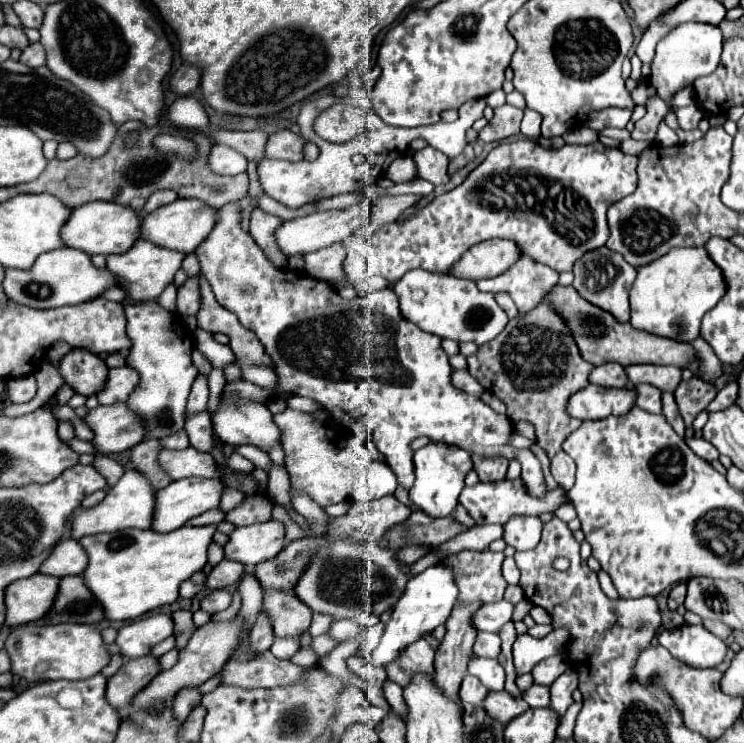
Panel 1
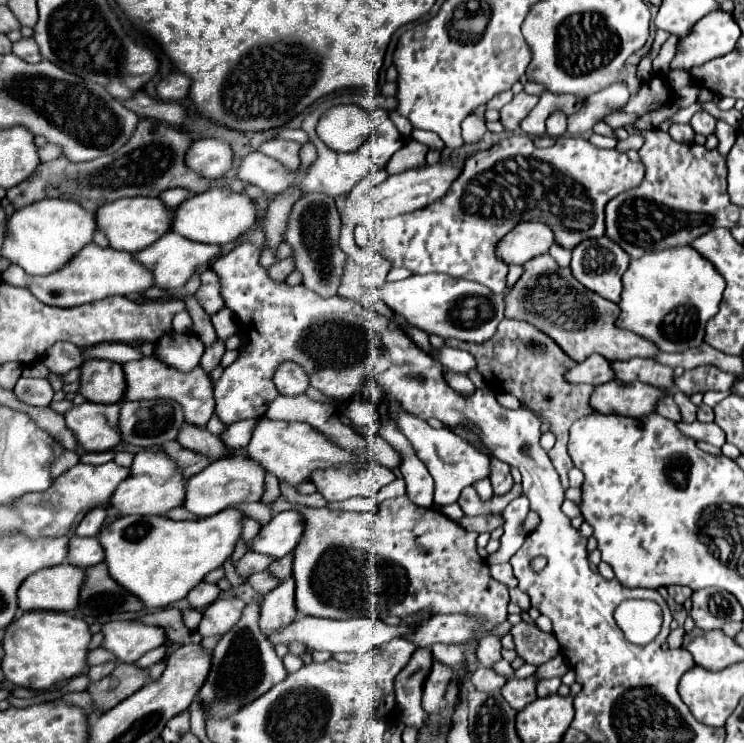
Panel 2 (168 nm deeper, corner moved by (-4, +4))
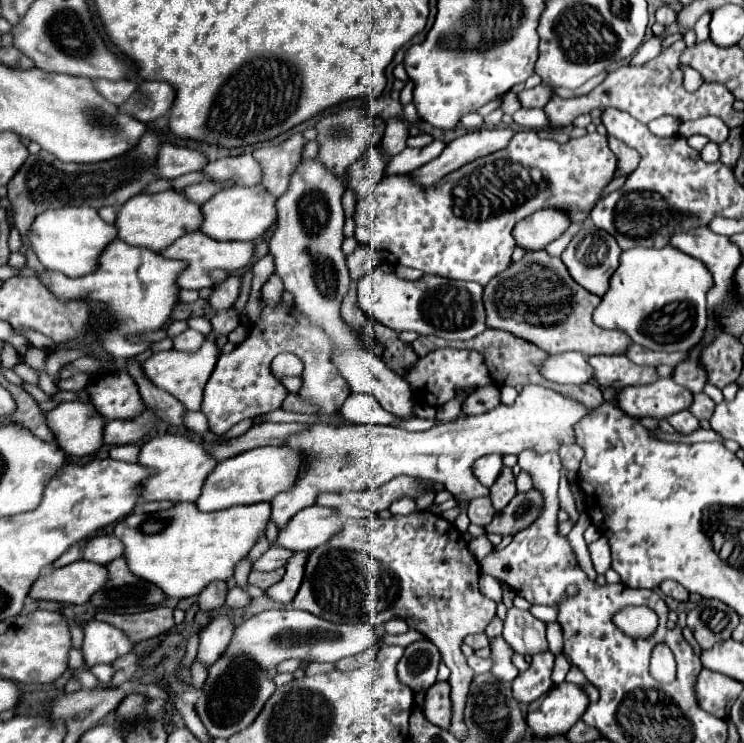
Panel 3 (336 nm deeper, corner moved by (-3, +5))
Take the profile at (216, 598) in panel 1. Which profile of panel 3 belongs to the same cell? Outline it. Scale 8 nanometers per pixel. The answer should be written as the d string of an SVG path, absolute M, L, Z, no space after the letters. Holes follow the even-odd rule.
M217 615L201 633L197 661L209 669L223 655L223 649L229 645L233 637L233 629L235 625L227 615Z

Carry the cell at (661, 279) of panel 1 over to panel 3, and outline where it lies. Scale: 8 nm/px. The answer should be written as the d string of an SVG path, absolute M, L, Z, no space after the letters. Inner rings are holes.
M667 245L663 249L629 249L621 253L621 263L609 279L609 289L601 297L601 303L593 311L593 323L601 329L619 329L629 335L629 339L637 345L643 345L653 351L683 351L687 353L693 349L701 337L705 335L707 327L707 303L705 295L713 285L711 273L701 261L695 261L691 255L677 251L675 247Z

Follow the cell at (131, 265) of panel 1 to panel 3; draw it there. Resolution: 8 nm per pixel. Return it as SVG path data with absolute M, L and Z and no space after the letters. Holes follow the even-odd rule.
M197 231L197 233L183 235L173 245L169 245L165 251L161 251L161 255L169 257L169 259L181 259L189 265L179 277L179 287L183 287L183 289L203 289L203 287L213 287L213 279L211 279L213 269L233 273L233 271L247 267L251 257L253 257L253 245L243 243L243 241L217 241L217 239L211 239L205 233Z

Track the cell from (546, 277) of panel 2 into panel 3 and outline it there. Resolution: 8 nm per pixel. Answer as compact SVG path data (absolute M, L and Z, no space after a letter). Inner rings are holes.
M531 251L521 261L513 261L505 273L499 273L489 281L489 285L483 287L483 301L487 311L487 327L509 331L525 341L531 341L545 353L563 353L563 351L579 351L585 357L593 355L623 355L625 349L631 345L629 337L621 331L605 331L597 327L591 321L593 309L599 305L599 297L591 295L587 289L577 285L569 273L567 267L559 257L551 257L547 251Z

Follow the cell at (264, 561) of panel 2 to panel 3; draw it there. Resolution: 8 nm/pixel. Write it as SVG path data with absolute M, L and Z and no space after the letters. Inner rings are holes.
M279 545L269 547L267 553L261 559L255 561L253 569L257 569L257 571L273 571L277 567L283 567L289 561L291 555L293 555L293 551L289 551L285 547L279 547Z

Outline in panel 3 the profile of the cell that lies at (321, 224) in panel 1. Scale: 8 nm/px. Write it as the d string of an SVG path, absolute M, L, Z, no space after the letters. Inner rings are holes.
M511 127L469 131L461 137L457 137L455 141L451 141L437 159L429 161L421 169L415 169L413 175L417 175L415 179L421 181L423 187L429 187L429 185L437 183L441 177L445 177L447 173L459 169L461 165L465 165L473 159L479 159L479 157L485 157L499 149L505 149L505 145L509 145L509 141L513 139L515 133L517 131Z

